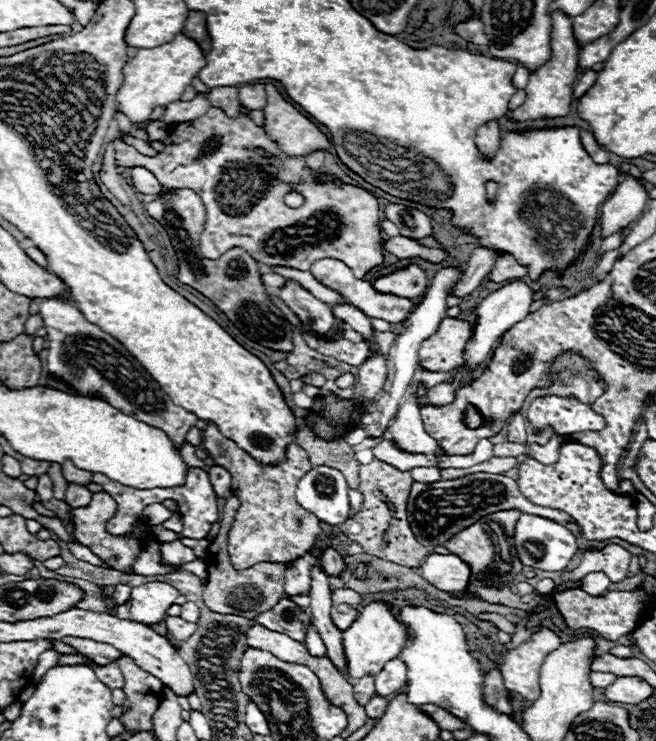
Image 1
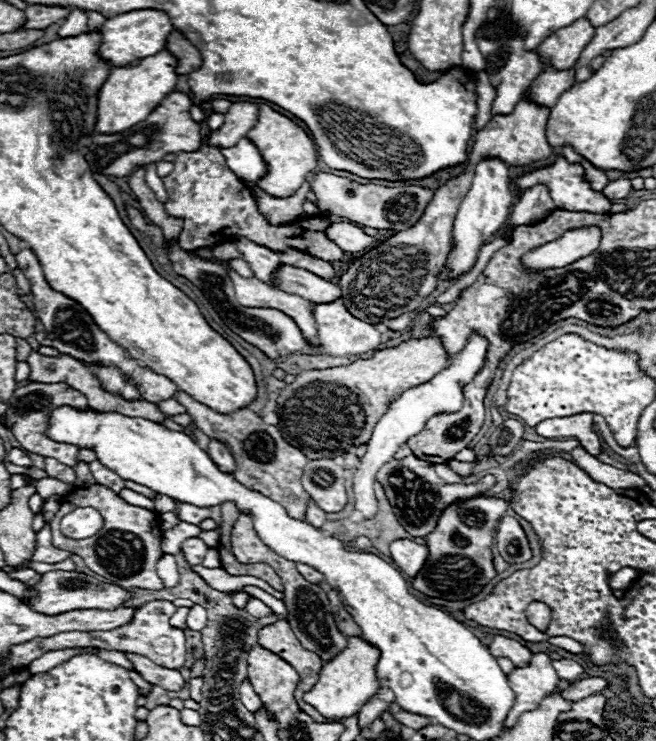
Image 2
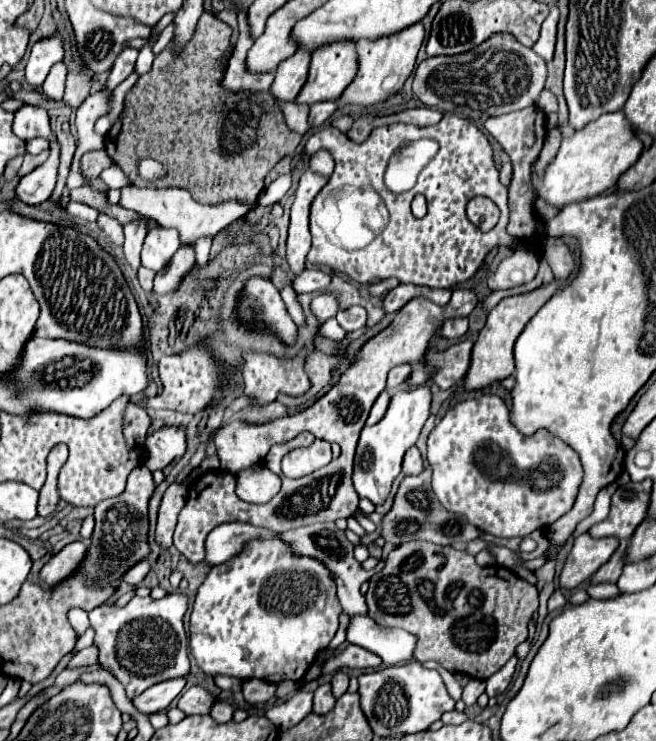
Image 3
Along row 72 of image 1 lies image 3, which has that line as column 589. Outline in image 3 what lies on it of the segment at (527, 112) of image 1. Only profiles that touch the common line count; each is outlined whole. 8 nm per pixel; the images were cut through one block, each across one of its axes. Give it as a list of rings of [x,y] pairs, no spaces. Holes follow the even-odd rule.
[[[582,534],[574,540],[574,546],[568,554],[568,560],[560,574],[560,588],[574,590],[586,582],[618,548],[618,538],[592,538]]]

